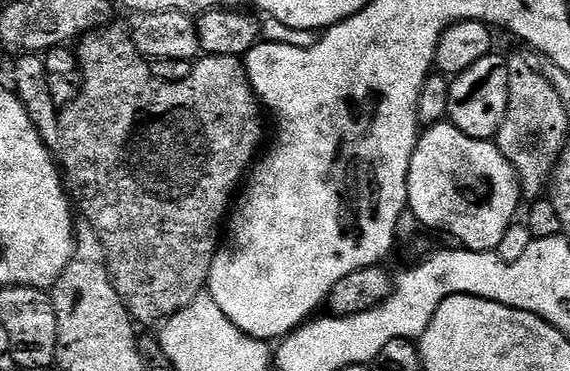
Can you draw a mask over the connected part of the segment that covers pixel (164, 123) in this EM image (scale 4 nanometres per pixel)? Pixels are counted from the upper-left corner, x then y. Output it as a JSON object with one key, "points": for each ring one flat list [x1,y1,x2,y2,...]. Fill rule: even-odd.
{"points":[[112,24,107,28,84,34,78,42,78,57,84,83,76,99,60,111,58,162,62,167,67,189,70,191,71,201,78,207,79,213,80,210,84,213,85,220,92,225,92,230,96,233,101,248,104,249,104,258,108,261,108,274,112,277,111,289,118,292,122,304,132,315,133,323,145,322,148,326,154,325,155,322,163,324,205,293,210,276,210,264,221,245,222,227,229,217,230,207,265,145,263,118,266,114,260,105,260,99,252,90,247,65,234,56,204,56,193,65,186,80,177,82,158,80,158,76,154,76,149,59,142,57,138,48,132,43,131,33,127,29,123,30,118,24]]}

